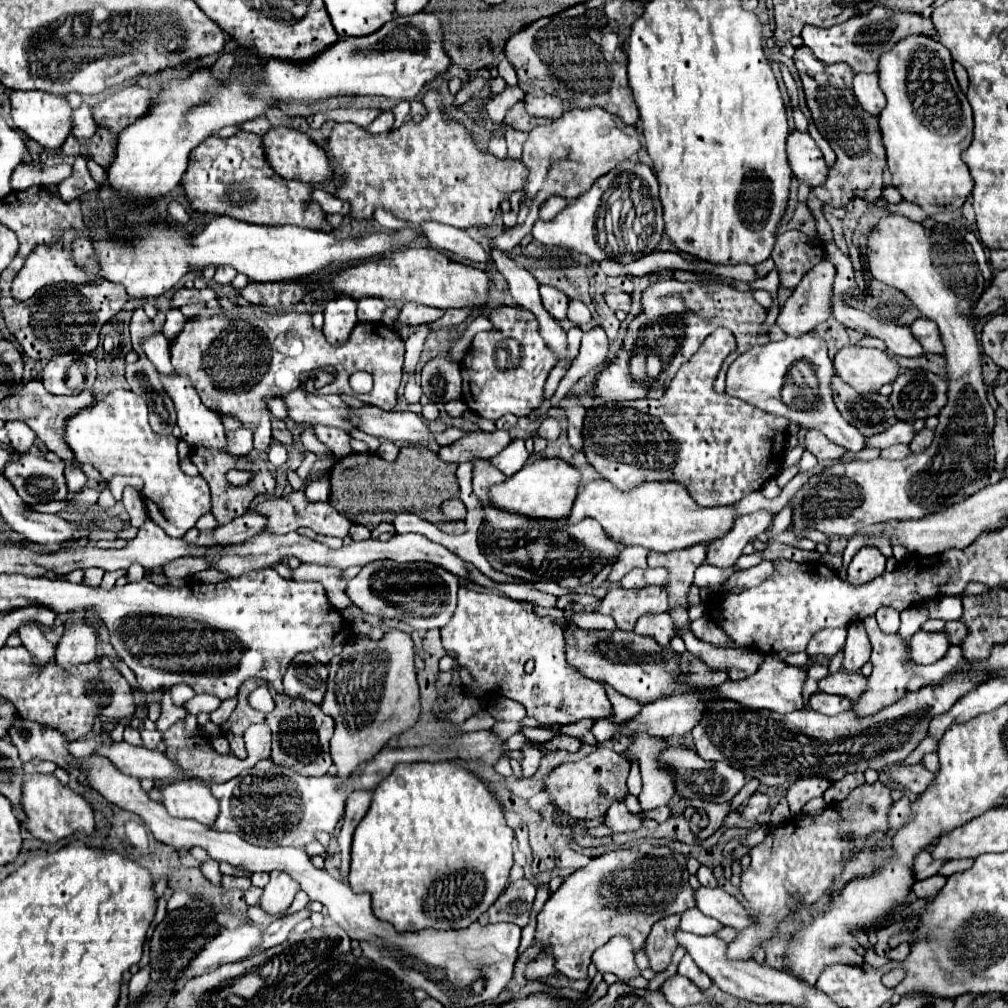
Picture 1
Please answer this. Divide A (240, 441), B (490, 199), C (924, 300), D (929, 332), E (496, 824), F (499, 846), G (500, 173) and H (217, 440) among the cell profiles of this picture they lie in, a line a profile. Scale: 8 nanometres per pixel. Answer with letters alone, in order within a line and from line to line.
A
B G
C
D
E F
H

